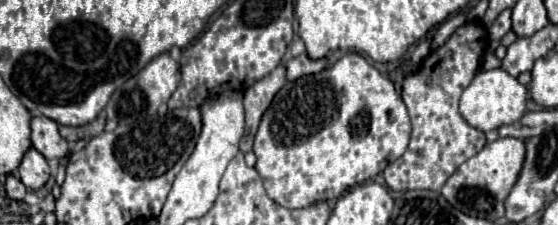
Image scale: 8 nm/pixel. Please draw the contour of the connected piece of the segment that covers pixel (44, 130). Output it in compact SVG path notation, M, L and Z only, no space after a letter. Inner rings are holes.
M32 118L32 144L46 158L68 158L72 154L70 144L58 134L58 124L50 118Z

